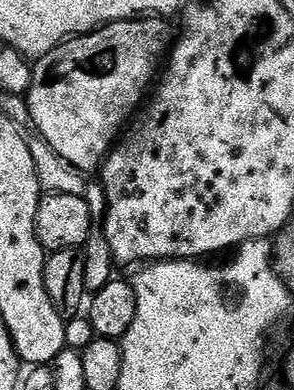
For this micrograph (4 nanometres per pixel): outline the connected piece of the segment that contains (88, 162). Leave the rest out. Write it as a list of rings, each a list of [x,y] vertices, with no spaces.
[[[135,16],[124,22],[107,22],[89,34],[80,34],[59,42],[52,52],[33,63],[34,78],[24,95],[24,101],[38,129],[35,130],[37,137],[47,142],[82,175],[97,175],[101,171],[103,162],[115,145],[118,125],[121,122],[129,123],[135,111],[143,105],[147,97],[146,81],[155,77],[172,46],[172,34],[170,38],[170,26],[166,22],[169,21],[162,16]]]

